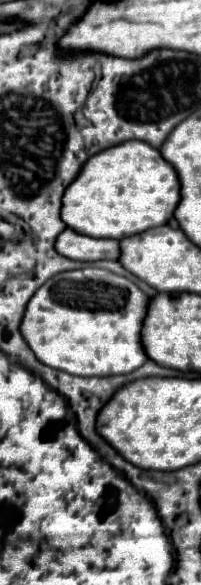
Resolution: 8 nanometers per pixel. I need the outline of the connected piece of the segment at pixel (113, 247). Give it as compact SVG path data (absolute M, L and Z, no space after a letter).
M66 229L56 239L56 251L74 261L100 261L100 259L120 259L118 239L94 239L80 235L74 229Z

